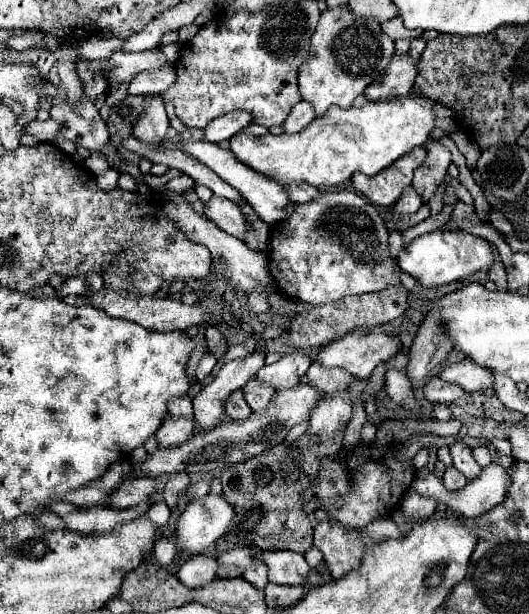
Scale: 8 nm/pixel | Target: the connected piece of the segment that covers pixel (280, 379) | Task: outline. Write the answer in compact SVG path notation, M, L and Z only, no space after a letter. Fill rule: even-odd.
M297 351L297 353L289 353L289 355L283 355L277 363L273 365L263 365L255 379L269 387L273 387L275 391L283 391L283 389L289 389L293 385L297 385L301 381L301 377L307 373L311 365L311 359L309 355Z

